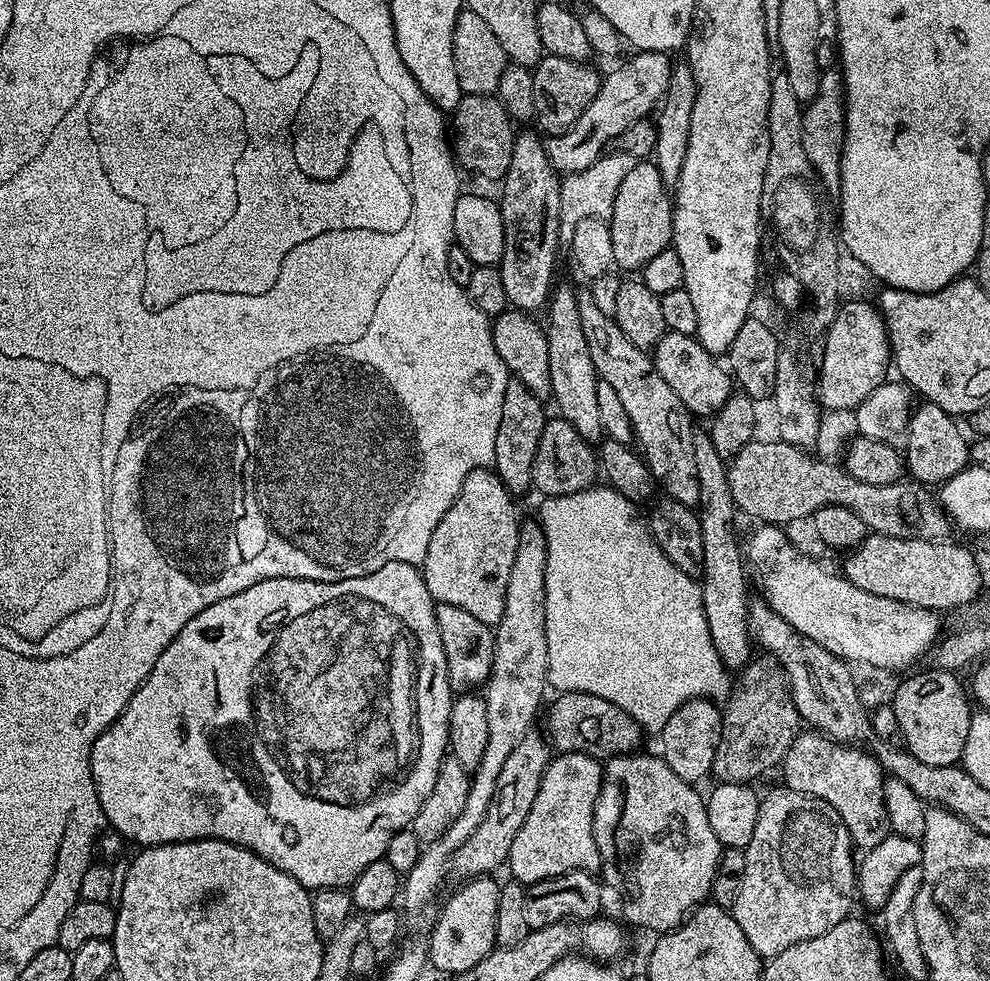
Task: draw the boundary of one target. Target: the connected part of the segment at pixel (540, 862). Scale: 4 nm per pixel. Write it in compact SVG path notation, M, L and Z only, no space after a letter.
M561 752L553 755L548 761L548 769L544 771L542 782L538 786L538 794L534 794L534 806L530 806L530 814L526 814L526 822L522 822L522 830L518 830L518 838L514 838L514 846L510 846L510 854L506 861L506 868L509 868L511 879L519 884L537 884L543 880L553 880L555 876L561 876L567 872L590 872L599 873L602 868L602 855L600 856L600 844L596 841L596 820L592 815L596 812L596 803L600 800L600 783L605 783L606 772L601 761L594 756L588 756L584 752Z

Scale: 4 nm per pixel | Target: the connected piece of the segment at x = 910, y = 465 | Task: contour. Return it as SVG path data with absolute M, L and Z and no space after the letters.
M920 402L913 407L908 417L906 437L906 472L913 481L925 486L939 486L969 467L970 444L967 439L964 441L964 436L955 423L959 424L937 404Z

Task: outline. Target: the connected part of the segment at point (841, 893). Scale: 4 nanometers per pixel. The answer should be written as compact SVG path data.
M779 787L760 801L754 838L750 838L744 849L746 874L742 878L742 890L738 890L738 898L730 909L738 926L742 926L742 934L746 934L750 946L754 946L762 958L777 956L798 942L818 938L818 934L826 934L830 926L849 919L852 896L854 900L857 891L858 860L852 857L854 845L842 818L838 818L838 810L793 788Z

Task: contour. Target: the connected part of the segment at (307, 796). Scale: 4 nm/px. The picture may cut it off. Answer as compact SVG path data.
M386 562L382 570L374 570L374 574L362 578L346 578L338 582L318 582L317 580L303 580L302 578L270 578L234 594L230 598L222 598L222 602L214 602L214 606L206 606L162 650L162 658L154 662L154 670L142 682L140 689L133 694L130 702L122 710L122 714L103 732L94 742L90 754L90 770L94 778L94 786L98 794L98 802L104 811L104 819L107 827L113 833L119 833L125 841L140 844L136 846L151 846L153 844L177 844L187 840L225 840L231 844L237 844L239 848L250 850L258 854L270 866L290 874L303 888L319 890L321 888L347 889L370 866L370 862L378 862L384 859L386 846L390 846L390 838L394 838L396 832L405 831L411 825L413 818L418 814L422 802L430 798L430 790L434 790L434 778L438 778L440 763L446 758L448 746L448 723L450 722L450 710L454 699L452 681L448 678L446 670L446 654L442 650L442 638L438 638L438 622L436 621L437 603L432 599L430 590L426 590L424 573L417 565L406 562Z

